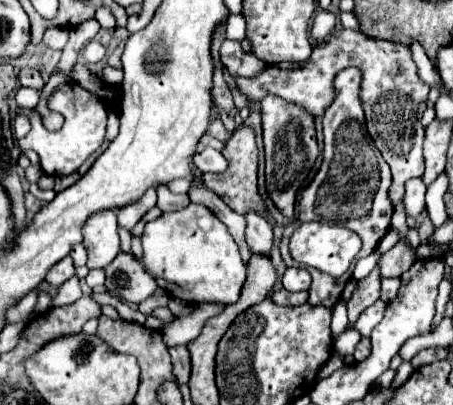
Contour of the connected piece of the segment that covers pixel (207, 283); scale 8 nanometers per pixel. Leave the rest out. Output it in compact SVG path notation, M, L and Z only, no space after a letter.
M188 204L182 210L166 212L160 218L146 222L142 232L144 256L142 264L148 274L168 282L170 296L184 302L222 302L234 304L246 282L246 264L242 262L238 244L228 228L202 204Z

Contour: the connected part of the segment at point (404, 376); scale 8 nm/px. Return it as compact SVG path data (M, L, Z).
M402 362L402 364L400 364L400 368L396 370L396 376L394 376L394 380L392 380L390 388L398 388L398 386L402 386L402 384L408 380L408 376L410 376L412 372L414 372L412 364L410 364L410 362Z

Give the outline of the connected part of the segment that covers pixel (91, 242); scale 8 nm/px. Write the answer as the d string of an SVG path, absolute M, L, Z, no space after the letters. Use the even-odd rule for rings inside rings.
M104 210L102 214L94 214L90 222L86 222L84 234L84 248L88 252L86 266L106 268L120 252L120 238L118 238L118 224L116 214Z

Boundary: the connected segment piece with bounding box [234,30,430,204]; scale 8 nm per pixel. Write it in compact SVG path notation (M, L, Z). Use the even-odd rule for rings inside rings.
M340 30L334 32L326 42L320 42L314 46L312 56L302 62L302 64L282 64L267 65L266 70L262 70L262 74L254 80L246 80L246 78L234 78L240 92L248 96L248 100L262 100L268 92L276 94L284 100L296 102L300 104L306 112L310 112L312 116L320 116L324 114L326 106L330 106L330 102L334 100L334 74L346 66L358 66L362 70L362 90L360 90L360 98L362 98L362 106L366 112L366 126L368 126L368 134L372 136L376 148L382 152L382 156L386 158L386 162L392 168L392 188L390 188L390 200L396 204L404 198L404 184L406 180L414 178L414 176L422 176L424 174L424 156L422 156L422 142L424 142L424 126L422 122L422 112L426 108L426 100L428 100L428 90L430 86L424 84L418 76L418 68L410 56L410 48L398 42L390 42L390 40L370 40L360 32L354 30Z

